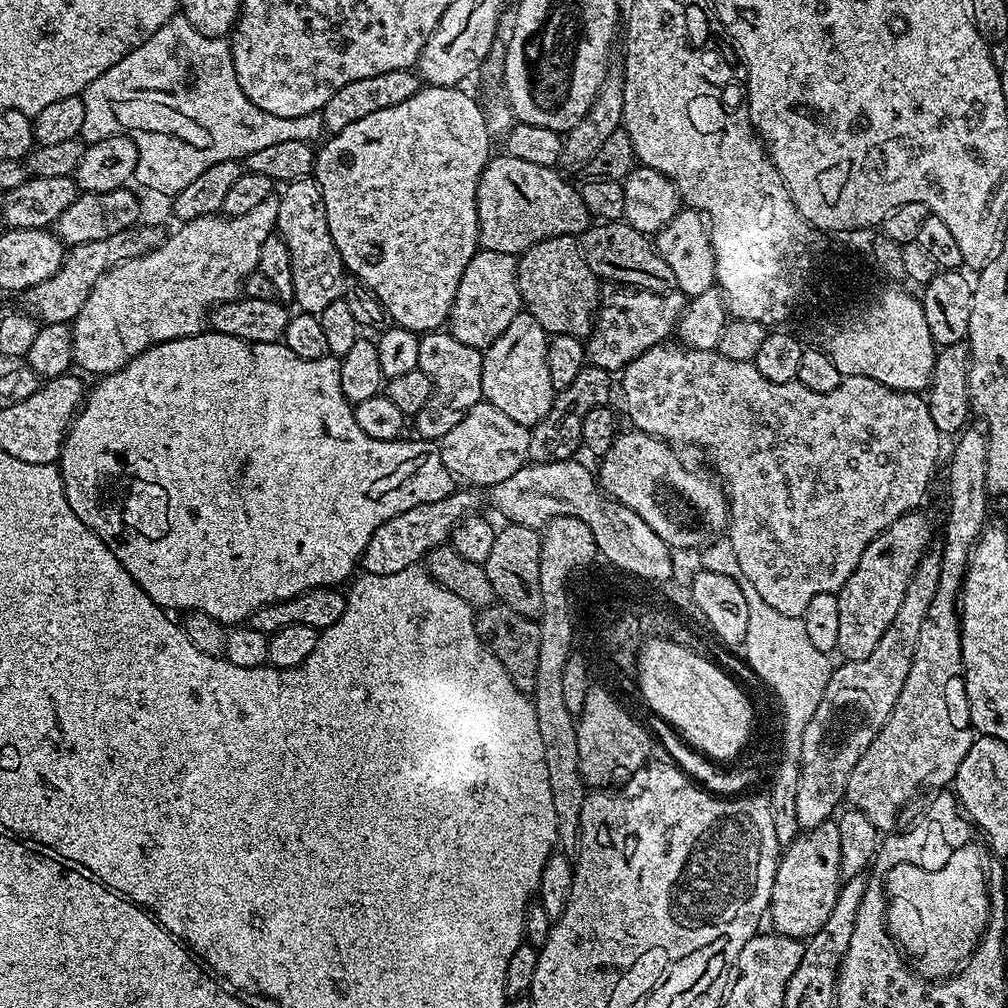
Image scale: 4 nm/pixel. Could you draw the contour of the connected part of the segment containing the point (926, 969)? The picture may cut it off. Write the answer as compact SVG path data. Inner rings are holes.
M969 842L960 849L954 849L950 860L940 869L924 870L914 865L896 865L884 877L884 895L888 901L888 933L910 961L915 975L925 980L944 982L948 977L955 976L972 957L972 952L980 945L980 939L988 929L988 916L992 911L988 901L986 863L974 845Z

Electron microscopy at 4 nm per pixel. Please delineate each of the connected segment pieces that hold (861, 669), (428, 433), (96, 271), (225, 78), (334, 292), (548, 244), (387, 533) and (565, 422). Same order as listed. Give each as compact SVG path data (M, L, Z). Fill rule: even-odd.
M936 546L929 547L924 557L918 562L918 566L914 570L914 574L910 578L910 582L906 586L906 595L902 597L902 606L898 606L898 614L894 614L894 618L890 621L890 626L886 626L886 634L882 634L878 646L874 646L873 652L866 658L858 658L857 660L844 660L839 666L833 667L831 676L828 677L828 685L822 694L822 702L818 702L818 710L814 710L814 718L810 718L810 722L806 722L806 730L802 734L802 750L800 751L800 778L798 780L798 810L796 817L800 823L801 829L807 830L818 826L822 822L826 822L841 807L844 800L844 791L846 790L846 782L850 782L850 770L854 770L854 766L858 766L858 758L862 758L862 754L866 754L870 742L874 742L874 738L878 734L878 730L882 730L882 726L886 722L886 718L890 718L890 714L894 710L894 702L898 702L898 694L902 694L902 686L906 686L906 674L910 674L910 662L914 662L914 649L918 646L918 634L922 630L922 622L926 618L926 614L930 610L930 602L934 602L934 593L938 591L938 582L942 574L942 554L940 548Z
M437 330L426 332L420 336L418 346L419 368L432 380L430 402L422 406L422 410L414 417L415 435L422 440L439 442L475 404L484 400L482 394L482 362L484 354L481 349L466 346L466 342L458 342L451 332Z
M143 224L127 228L118 234L110 234L110 238L102 238L98 242L71 245L60 269L50 274L46 282L38 282L38 286L23 293L22 300L28 303L27 311L37 321L44 324L68 324L75 320L86 298L90 298L90 290L94 290L98 278L102 278L114 266L130 258L138 258L148 252L155 252L160 247L162 235L160 236L159 230Z
M183 14L170 17L159 30L150 34L146 42L142 42L142 46L126 54L122 62L114 62L106 74L98 74L98 78L84 88L82 99L86 115L80 136L88 144L111 136L131 138L134 146L138 146L135 183L165 198L186 190L186 186L190 186L198 174L210 170L210 166L218 162L243 161L244 157L265 146L274 146L277 142L312 144L325 135L324 118L320 112L302 114L298 118L278 118L278 114L266 114L266 110L258 110L258 106L254 106L254 102L242 94L242 86L238 86L229 41L194 30Z
M315 179L289 180L283 185L284 193L278 196L278 214L275 231L286 242L290 254L290 270L294 274L295 307L302 312L319 314L330 302L341 299L346 283L346 269L330 238L330 226L326 222L326 202L322 202L322 190Z
M577 237L546 238L521 252L516 261L516 281L521 305L531 316L538 318L545 332L581 338L592 333L596 310L600 307L602 284L590 266L586 266Z
M457 490L438 502L430 502L422 506L414 506L414 510L406 510L378 526L374 530L374 538L364 551L359 567L370 574L398 574L398 570L415 568L439 544L449 543L453 528L466 516L477 511L475 491Z
M588 364L574 377L570 386L559 389L553 395L552 409L542 422L531 425L529 461L541 464L542 462L562 462L573 459L582 448L582 422L590 410L605 407L609 403L608 395L614 392L613 373L602 370L598 366Z

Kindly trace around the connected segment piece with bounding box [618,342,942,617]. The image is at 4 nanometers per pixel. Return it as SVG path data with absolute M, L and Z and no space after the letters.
M661 342L624 367L618 376L618 392L624 395L624 408L632 419L631 427L635 431L657 436L673 446L689 444L692 448L701 448L708 455L713 468L711 471L722 481L724 495L728 498L726 538L734 550L734 558L738 558L743 583L754 586L762 602L774 606L778 614L787 616L803 617L810 598L818 594L839 593L846 578L854 574L858 558L862 558L862 550L866 550L866 546L870 546L870 542L874 542L874 538L878 538L886 526L898 522L902 514L917 511L921 507L920 503L928 492L928 483L936 472L936 459L940 456L942 434L930 418L927 399L921 393L894 390L865 376L845 376L838 386L834 386L834 390L818 394L796 380L779 384L762 378L751 360L734 362L715 350L694 350L676 342Z

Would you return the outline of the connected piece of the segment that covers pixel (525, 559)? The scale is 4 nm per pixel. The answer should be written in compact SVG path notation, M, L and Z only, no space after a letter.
M505 523L496 533L490 558L484 560L486 578L494 586L497 601L523 616L539 617L542 606L542 586L538 586L538 558L541 533L530 526Z

